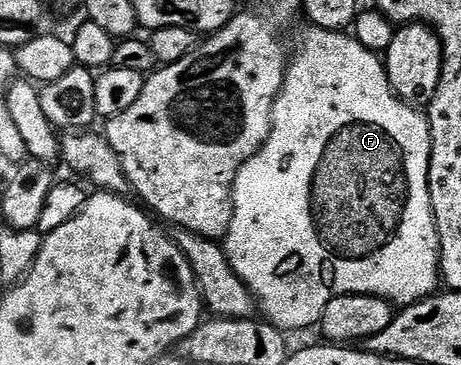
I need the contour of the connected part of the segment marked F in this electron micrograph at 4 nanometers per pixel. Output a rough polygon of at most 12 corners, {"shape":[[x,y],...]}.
{"shape":[[308,28],[241,167],[262,316],[440,288],[431,122]]}

